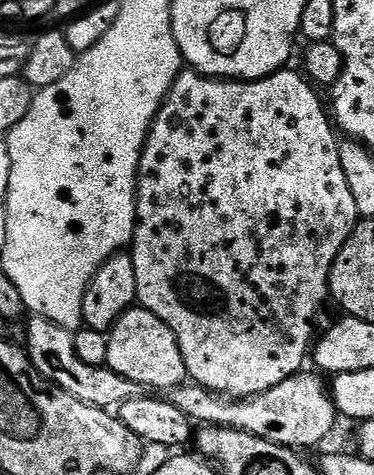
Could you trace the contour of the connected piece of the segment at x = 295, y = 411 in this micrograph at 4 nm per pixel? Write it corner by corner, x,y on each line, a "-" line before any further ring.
303,370
280,382
280,386
272,386
272,390
264,390
264,394
250,396
247,400
232,400
229,396
187,382
179,388
169,389
164,399
176,406
176,410
182,411
195,425
235,428
256,438
264,438
264,442
306,450
302,448
314,448
324,443
336,421
334,397
328,391
327,381
321,379
325,380
317,371

